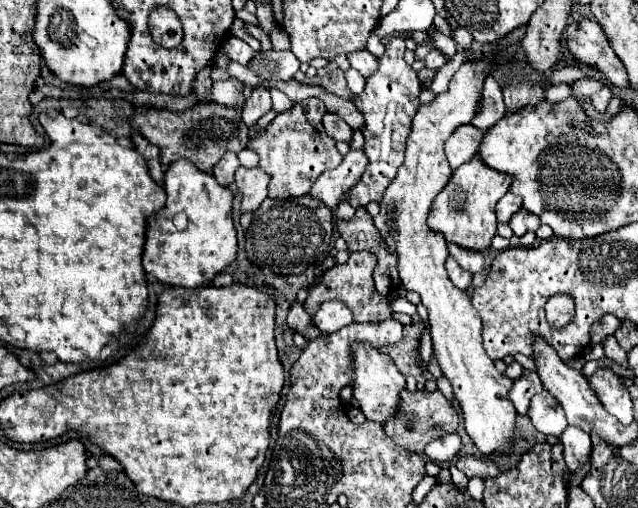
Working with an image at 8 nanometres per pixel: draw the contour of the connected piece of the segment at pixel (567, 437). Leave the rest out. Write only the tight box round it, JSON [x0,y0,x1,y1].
[560,427,592,471]

